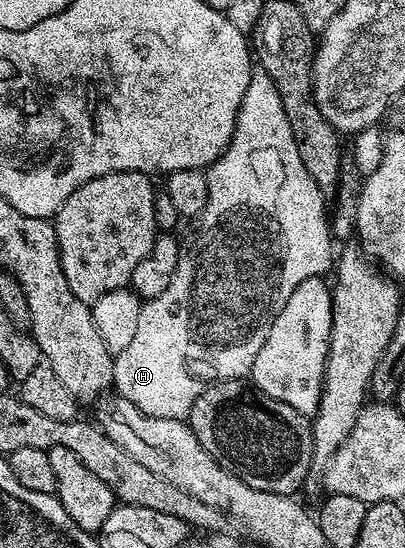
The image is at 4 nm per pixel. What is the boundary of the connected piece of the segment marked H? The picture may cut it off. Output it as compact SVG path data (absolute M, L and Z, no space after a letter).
M256 69L249 80L249 88L245 90L245 100L241 100L241 108L237 112L237 124L225 152L206 171L209 200L200 212L195 230L195 239L191 247L184 249L179 256L177 272L173 272L173 280L169 280L169 288L161 292L161 296L148 299L141 305L141 316L137 316L137 333L125 352L115 355L115 385L118 397L129 400L141 412L158 418L186 419L191 413L197 396L205 387L213 382L229 382L243 380L250 375L253 360L257 360L257 352L261 352L261 344L265 344L265 336L269 336L269 328L273 320L285 308L289 296L299 284L310 278L317 278L332 269L333 258L327 254L319 254L319 246L327 246L333 242L329 233L329 210L323 207L325 195L317 188L313 176L305 172L305 164L301 164L301 152L297 152L297 140L293 140L293 128L289 128L289 116L285 116L285 108L281 104L281 96L277 96L275 83L269 80L264 70Z

